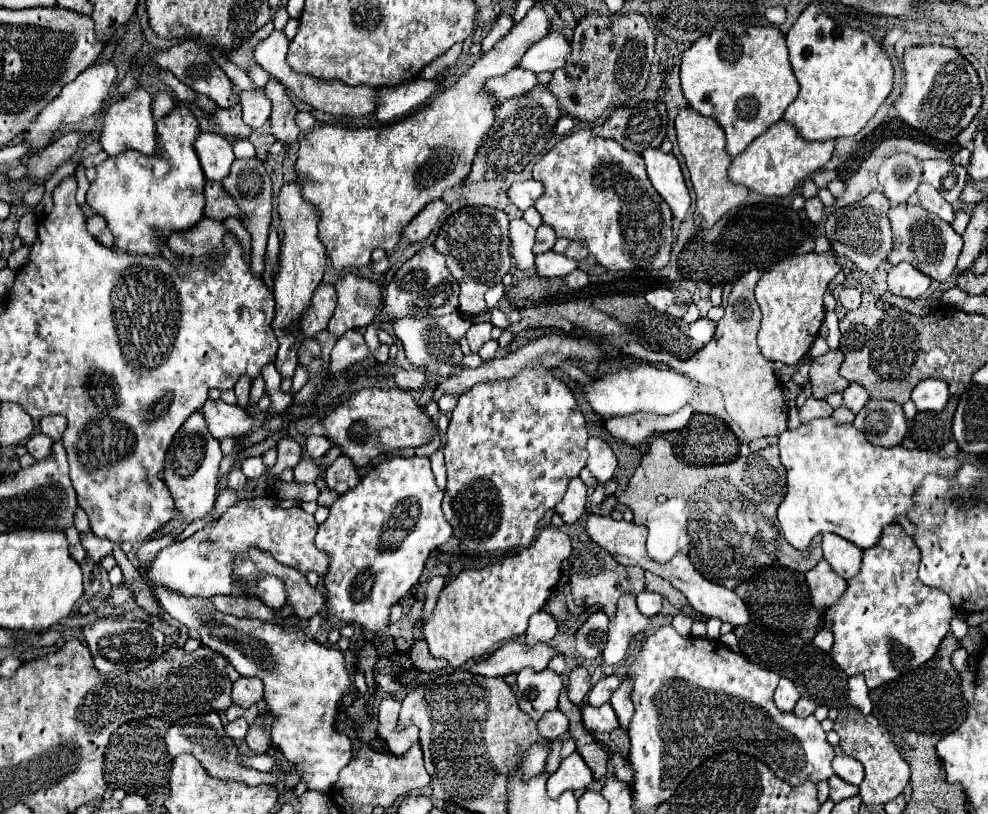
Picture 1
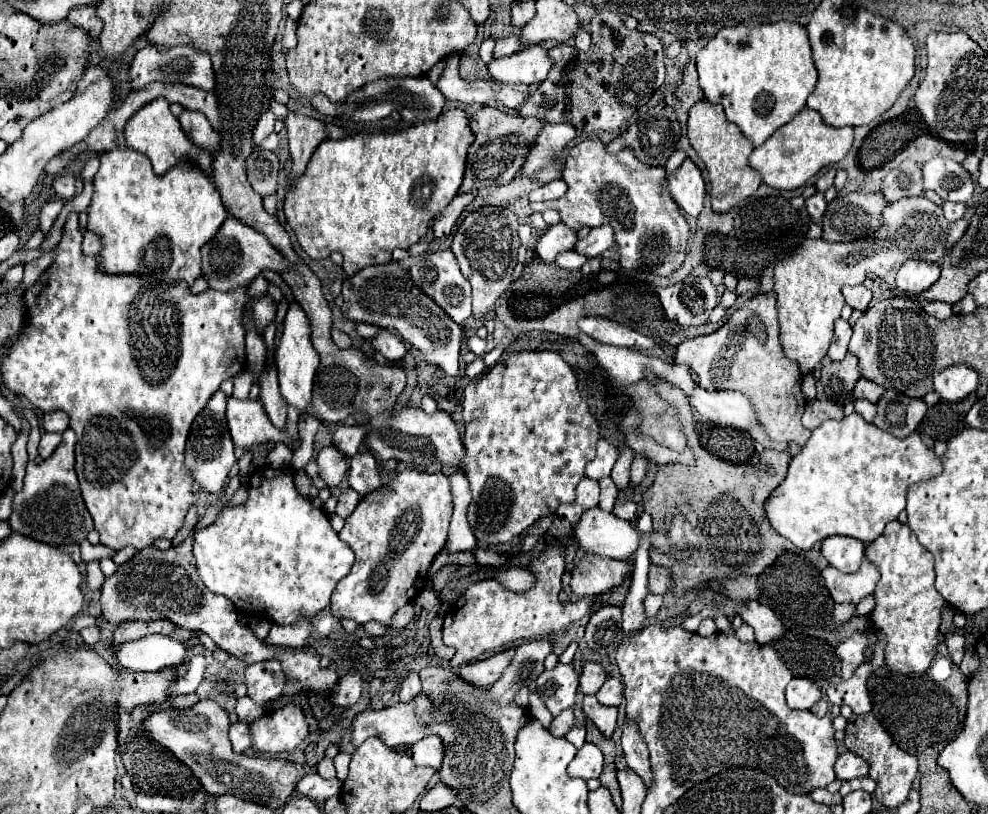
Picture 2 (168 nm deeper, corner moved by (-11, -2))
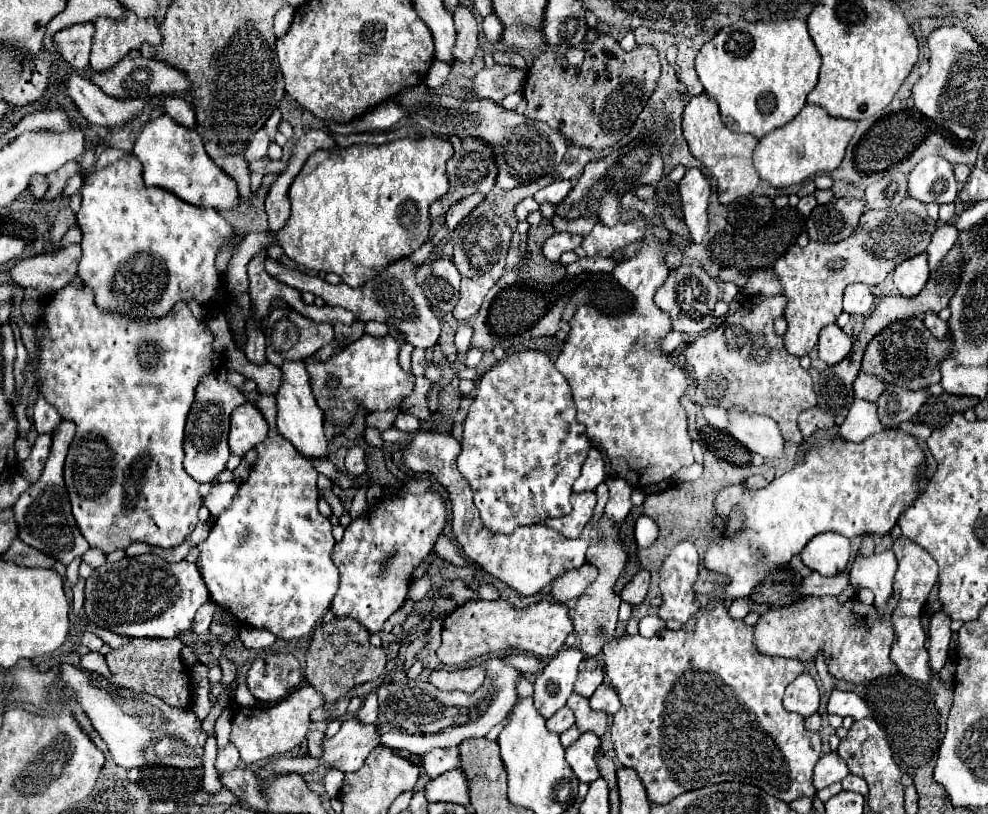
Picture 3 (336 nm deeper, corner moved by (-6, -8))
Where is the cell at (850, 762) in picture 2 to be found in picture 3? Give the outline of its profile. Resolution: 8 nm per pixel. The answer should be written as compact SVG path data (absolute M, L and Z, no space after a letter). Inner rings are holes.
M828 753L822 755L820 761L814 767L814 775L812 775L812 785L816 789L824 789L836 781L842 781L848 773L846 763L840 759L838 753Z

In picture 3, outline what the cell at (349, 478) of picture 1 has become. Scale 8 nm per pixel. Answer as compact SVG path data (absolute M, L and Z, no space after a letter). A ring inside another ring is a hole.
M352 447L346 455L346 471L352 477L360 477L366 471L366 461L364 461L364 451L360 447Z

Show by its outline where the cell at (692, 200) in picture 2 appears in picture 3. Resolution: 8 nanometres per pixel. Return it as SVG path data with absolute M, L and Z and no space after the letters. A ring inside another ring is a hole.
M692 167L678 183L678 195L682 199L684 221L690 227L694 243L702 243L704 235L708 233L708 203L712 195L710 181L700 169Z

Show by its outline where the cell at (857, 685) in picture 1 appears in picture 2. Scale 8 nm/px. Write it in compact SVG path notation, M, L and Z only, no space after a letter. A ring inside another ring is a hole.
M875 659L869 661L867 665L861 665L855 675L847 681L841 681L839 685L829 685L827 689L827 699L833 705L849 705L853 713L869 713L873 707L867 681L875 669L879 669L883 663L877 663Z

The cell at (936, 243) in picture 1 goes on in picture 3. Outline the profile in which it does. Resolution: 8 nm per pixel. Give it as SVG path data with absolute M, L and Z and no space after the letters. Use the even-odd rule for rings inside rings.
M906 197L898 207L864 211L854 233L840 243L816 243L806 247L790 247L790 251L778 259L774 271L784 285L784 295L790 297L790 305L784 311L788 329L784 333L784 347L794 357L808 355L816 343L822 327L836 321L842 313L842 293L850 283L878 285L898 263L908 257L926 251L930 237L936 229L936 221L928 217L926 205Z

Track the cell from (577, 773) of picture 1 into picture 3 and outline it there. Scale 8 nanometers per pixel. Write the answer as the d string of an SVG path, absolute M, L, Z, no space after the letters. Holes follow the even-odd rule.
M582 733L580 739L566 749L566 761L570 763L578 781L592 783L600 777L596 767L598 751L600 751L600 737L594 733Z

